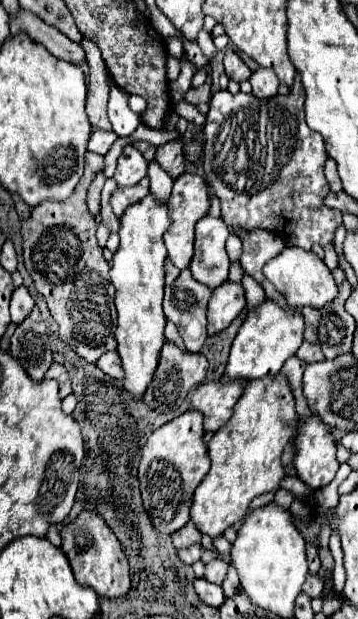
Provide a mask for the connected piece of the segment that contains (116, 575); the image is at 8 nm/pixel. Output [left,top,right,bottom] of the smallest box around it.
[62,512,130,598]

